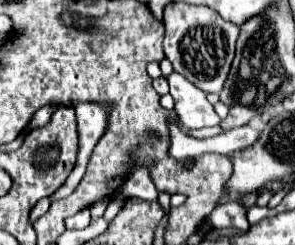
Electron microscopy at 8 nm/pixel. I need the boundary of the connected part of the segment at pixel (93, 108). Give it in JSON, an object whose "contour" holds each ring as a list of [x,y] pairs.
{"contour":[[[84,102],[84,104],[78,104],[75,107],[79,134],[76,168],[72,170],[72,174],[68,176],[64,186],[50,196],[50,200],[60,200],[60,198],[70,196],[76,190],[76,186],[80,184],[80,180],[86,172],[90,154],[92,154],[94,146],[98,144],[98,140],[104,136],[106,128],[108,128],[110,108],[112,108],[112,104],[98,104],[98,102]]]}

